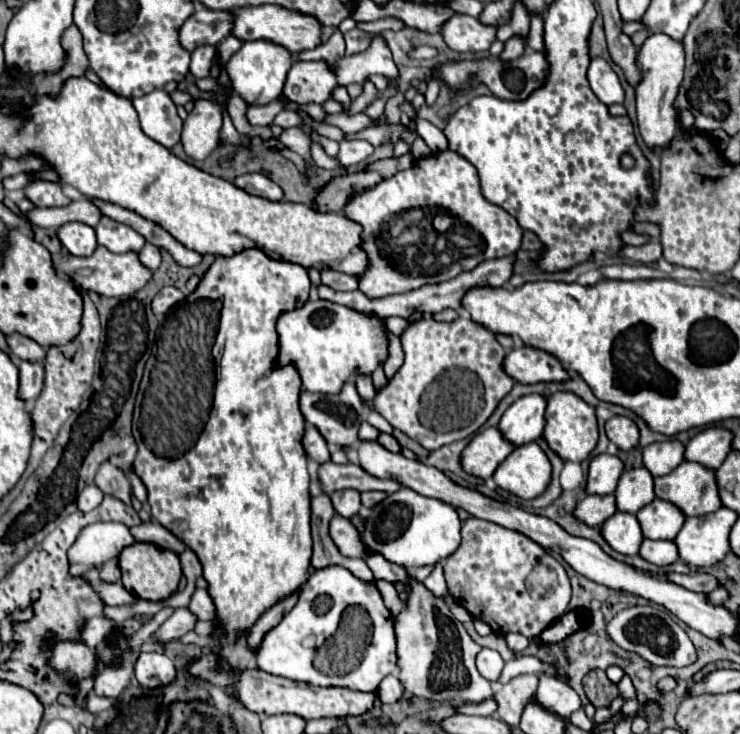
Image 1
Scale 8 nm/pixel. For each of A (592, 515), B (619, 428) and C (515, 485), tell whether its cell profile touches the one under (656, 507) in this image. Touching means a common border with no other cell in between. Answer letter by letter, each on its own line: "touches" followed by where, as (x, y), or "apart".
A: apart
B: apart
C: apart

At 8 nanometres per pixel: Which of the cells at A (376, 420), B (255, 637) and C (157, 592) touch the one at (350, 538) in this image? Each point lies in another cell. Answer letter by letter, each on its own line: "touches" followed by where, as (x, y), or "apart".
A: apart
B: apart
C: apart

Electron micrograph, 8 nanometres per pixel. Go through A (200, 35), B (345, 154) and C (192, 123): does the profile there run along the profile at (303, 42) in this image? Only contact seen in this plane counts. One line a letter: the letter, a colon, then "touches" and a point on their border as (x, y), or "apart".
A: touches (231, 22)
B: apart
C: apart

